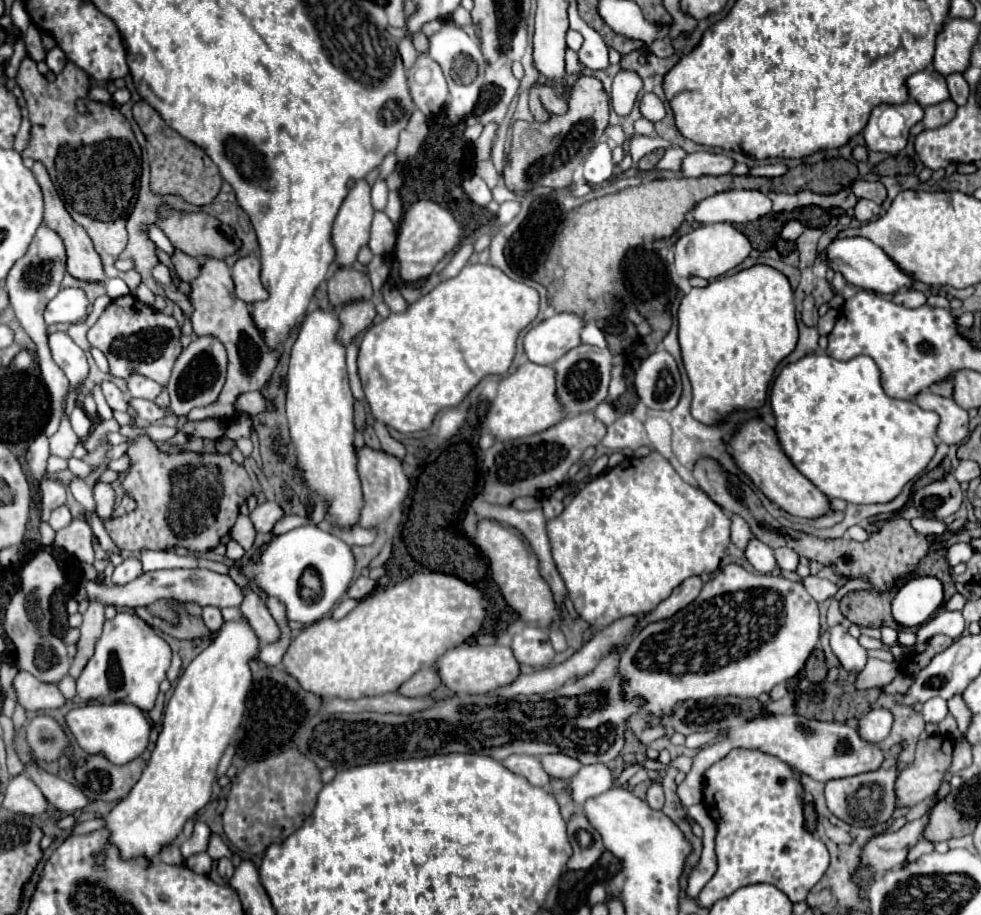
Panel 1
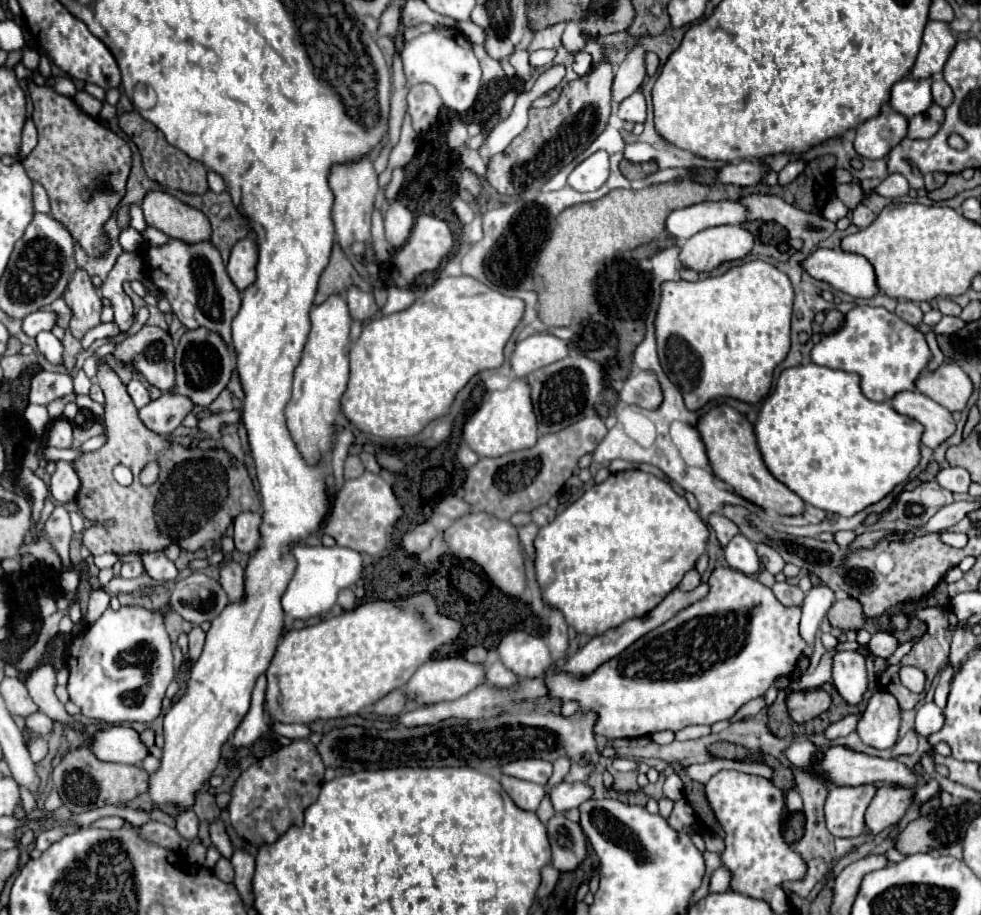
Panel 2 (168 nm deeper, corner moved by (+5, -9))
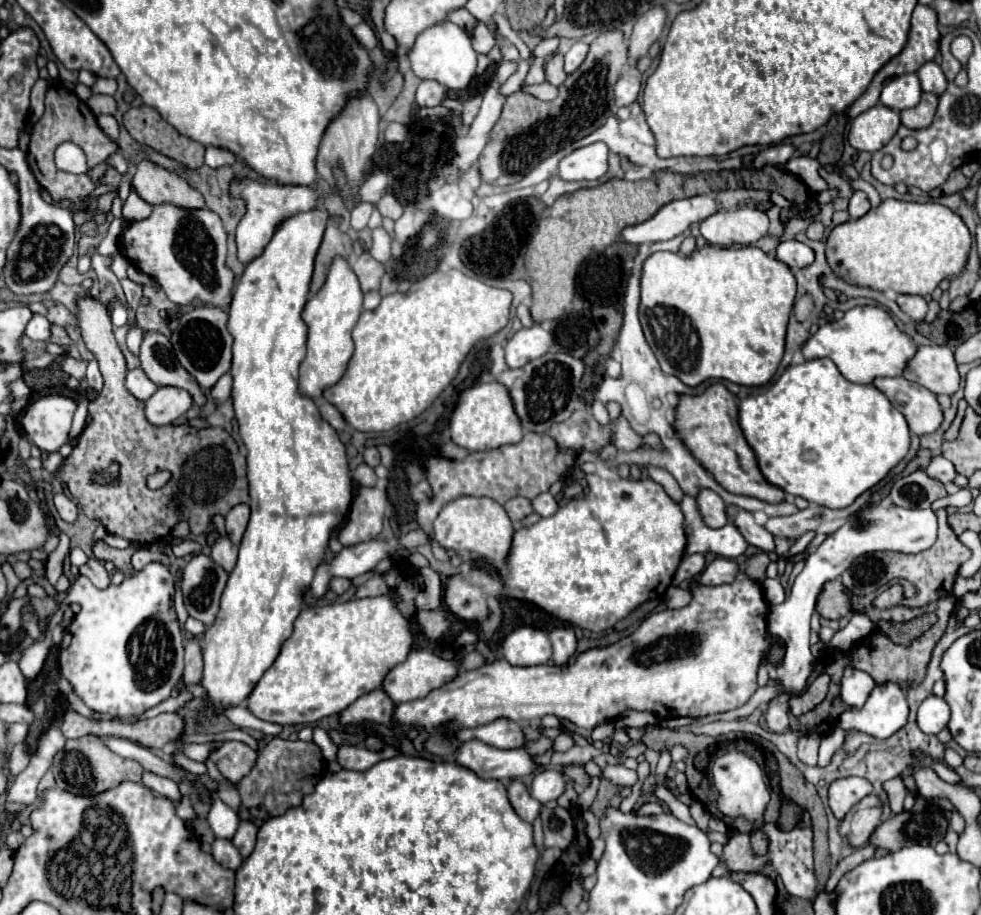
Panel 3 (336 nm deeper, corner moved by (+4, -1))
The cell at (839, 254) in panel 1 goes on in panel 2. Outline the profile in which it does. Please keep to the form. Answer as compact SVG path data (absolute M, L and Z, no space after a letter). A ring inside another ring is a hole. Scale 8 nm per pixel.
M816 249L804 261L800 261L800 265L812 279L826 281L832 287L836 287L852 297L872 297L878 291L874 269L868 263L868 259L864 259L862 255L852 255L852 253L846 253L842 249Z

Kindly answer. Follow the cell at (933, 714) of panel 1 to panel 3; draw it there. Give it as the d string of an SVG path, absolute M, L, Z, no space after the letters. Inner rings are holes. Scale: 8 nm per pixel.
M931 695L927 697L917 711L917 723L923 733L937 735L941 729L945 729L949 721L949 705L945 703L943 697Z

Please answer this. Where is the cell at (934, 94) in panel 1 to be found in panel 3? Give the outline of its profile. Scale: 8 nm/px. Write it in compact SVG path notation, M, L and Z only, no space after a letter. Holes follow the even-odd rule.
M905 73L885 83L881 91L881 103L895 111L903 111L903 109L915 107L921 101L921 95L923 91L921 91L921 81L917 79L917 75Z

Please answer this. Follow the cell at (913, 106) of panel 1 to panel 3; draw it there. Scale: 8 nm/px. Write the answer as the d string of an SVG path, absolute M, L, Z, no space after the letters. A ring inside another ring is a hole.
M877 103L875 107L867 109L859 117L851 121L849 129L849 143L857 151L875 153L889 143L889 139L901 127L901 117L897 111Z

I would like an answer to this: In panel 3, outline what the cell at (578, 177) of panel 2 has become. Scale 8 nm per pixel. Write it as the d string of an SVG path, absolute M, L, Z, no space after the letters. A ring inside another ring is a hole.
M593 143L567 155L559 163L559 177L565 181L595 181L607 173L609 149L605 143Z

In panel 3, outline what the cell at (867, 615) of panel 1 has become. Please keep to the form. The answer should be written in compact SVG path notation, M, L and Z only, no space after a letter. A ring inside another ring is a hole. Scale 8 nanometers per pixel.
M829 581L825 583L817 599L817 613L825 619L841 619L845 615L851 615L853 607L849 599L851 599L851 593L839 581Z

